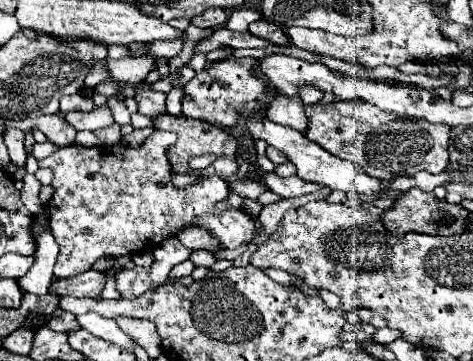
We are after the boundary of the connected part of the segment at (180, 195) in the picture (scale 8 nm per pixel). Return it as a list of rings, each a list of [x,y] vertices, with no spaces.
[[[154,130],[142,146],[64,146],[40,160],[42,168],[54,170],[54,200],[48,202],[50,226],[60,246],[54,266],[56,278],[70,278],[92,268],[102,256],[124,256],[176,236],[186,226],[210,230],[226,248],[240,248],[254,236],[254,220],[240,208],[218,214],[214,204],[230,190],[218,176],[200,178],[186,188],[172,184],[167,149],[176,142],[174,132]]]

